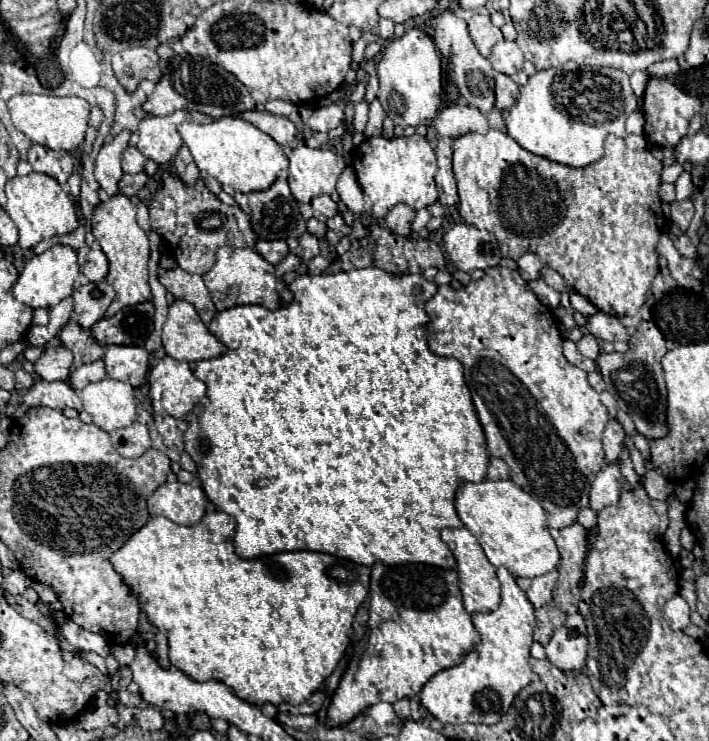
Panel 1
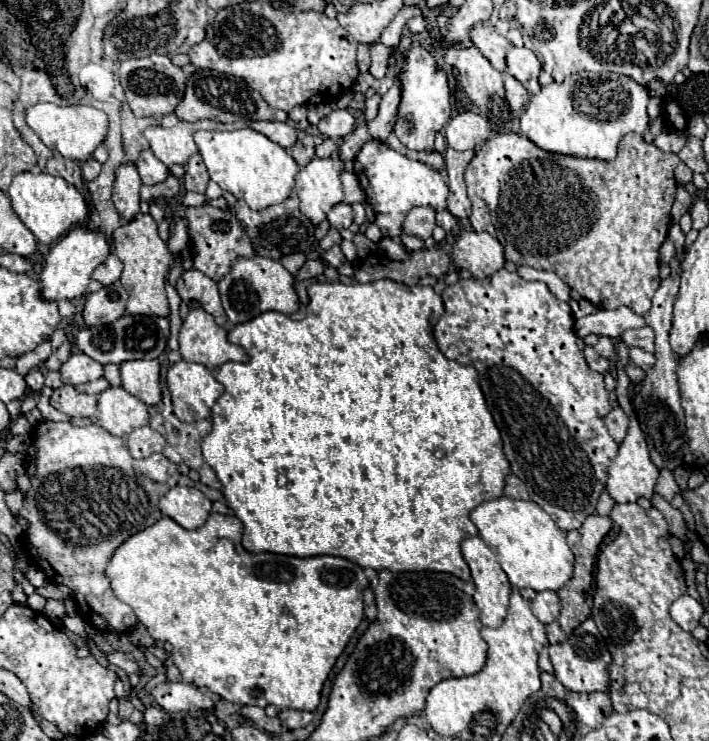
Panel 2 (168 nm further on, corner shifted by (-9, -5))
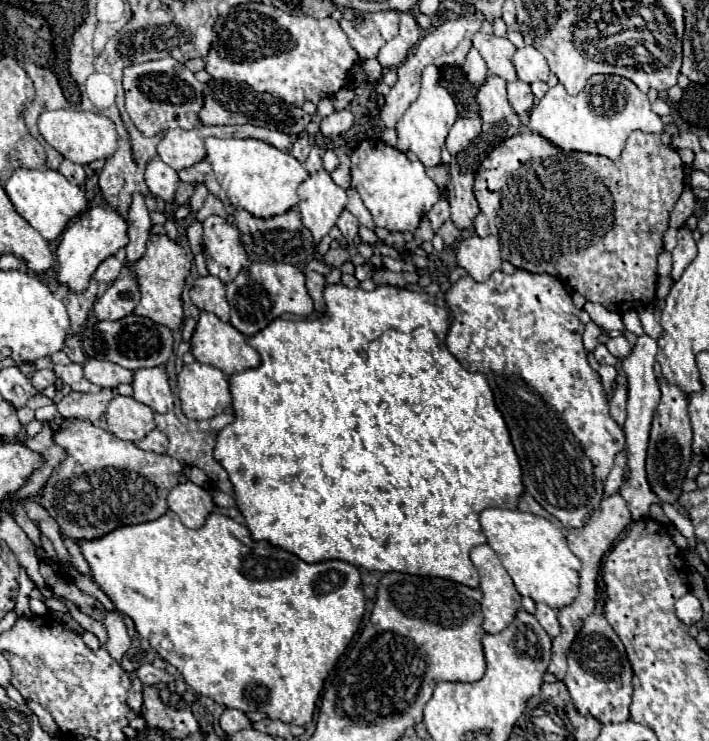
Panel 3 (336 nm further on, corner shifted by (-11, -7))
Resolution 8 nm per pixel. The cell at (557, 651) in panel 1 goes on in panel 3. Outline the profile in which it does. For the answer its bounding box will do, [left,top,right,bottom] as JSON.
[564,613,632,725]

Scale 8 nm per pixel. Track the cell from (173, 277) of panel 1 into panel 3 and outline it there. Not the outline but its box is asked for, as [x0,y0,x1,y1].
[190,277,230,321]

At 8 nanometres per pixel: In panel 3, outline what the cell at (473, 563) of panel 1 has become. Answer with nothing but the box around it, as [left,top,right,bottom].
[470,545,522,633]

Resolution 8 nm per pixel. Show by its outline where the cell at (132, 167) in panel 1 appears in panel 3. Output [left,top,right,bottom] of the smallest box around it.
[146,157,178,203]

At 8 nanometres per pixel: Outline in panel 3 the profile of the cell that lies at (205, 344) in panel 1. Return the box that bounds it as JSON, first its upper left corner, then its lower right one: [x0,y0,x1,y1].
[192,313,260,375]

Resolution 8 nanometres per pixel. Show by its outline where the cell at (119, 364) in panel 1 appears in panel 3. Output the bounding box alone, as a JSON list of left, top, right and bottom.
[134,367,174,413]

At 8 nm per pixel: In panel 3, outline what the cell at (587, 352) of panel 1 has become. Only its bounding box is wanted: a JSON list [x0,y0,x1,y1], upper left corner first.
[606,335,630,359]

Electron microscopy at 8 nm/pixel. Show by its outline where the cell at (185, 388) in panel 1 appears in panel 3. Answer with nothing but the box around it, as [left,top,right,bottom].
[178,361,232,419]

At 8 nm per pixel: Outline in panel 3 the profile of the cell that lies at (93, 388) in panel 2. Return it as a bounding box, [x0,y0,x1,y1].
[52,363,100,393]

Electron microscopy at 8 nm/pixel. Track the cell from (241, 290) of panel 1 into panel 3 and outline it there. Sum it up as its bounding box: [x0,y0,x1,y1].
[226,263,314,337]

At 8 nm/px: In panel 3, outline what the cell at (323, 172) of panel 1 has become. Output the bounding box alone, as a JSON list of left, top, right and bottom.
[298,171,348,245]

